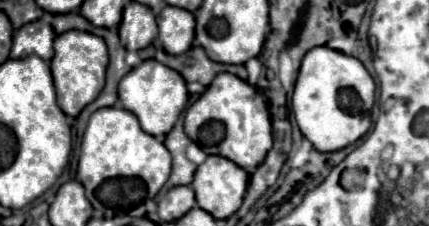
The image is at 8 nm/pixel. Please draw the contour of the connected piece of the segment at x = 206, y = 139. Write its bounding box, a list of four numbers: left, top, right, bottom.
[184,74,272,168]

